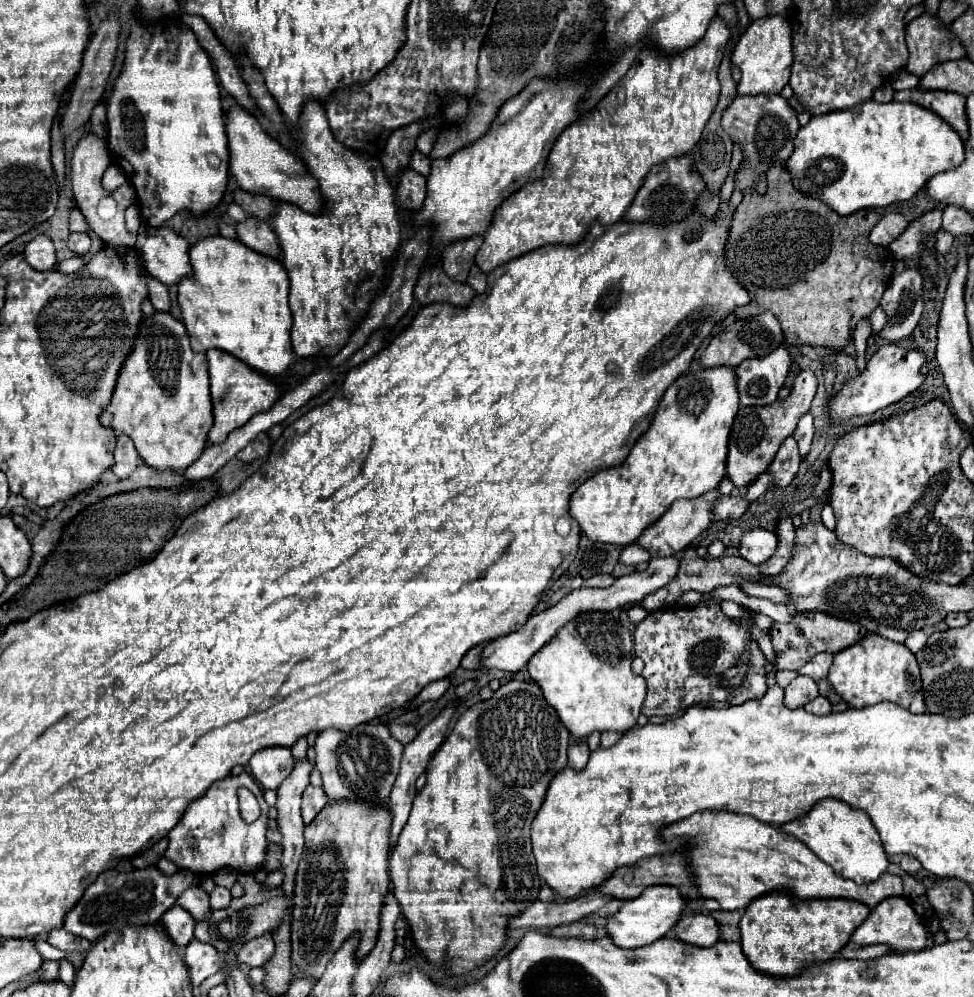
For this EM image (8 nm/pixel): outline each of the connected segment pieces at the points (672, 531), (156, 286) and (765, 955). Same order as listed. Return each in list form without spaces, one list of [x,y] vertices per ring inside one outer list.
[[[708,491],[706,495],[700,495],[698,499],[678,499],[670,511],[666,511],[666,515],[662,515],[662,519],[658,519],[658,523],[650,525],[638,539],[638,543],[650,551],[652,557],[666,557],[666,555],[678,555],[680,551],[684,551],[692,541],[696,541],[706,529],[714,527],[714,503],[720,497],[720,491]]]
[[[152,279],[148,281],[150,285],[150,301],[156,307],[156,311],[170,311],[170,295],[168,295],[168,287],[162,285],[160,281]]]
[[[772,893],[748,905],[740,921],[740,945],[756,971],[772,977],[794,977],[810,965],[824,963],[838,955],[868,913],[870,909],[864,903],[850,899],[810,899],[792,903],[790,897]]]

